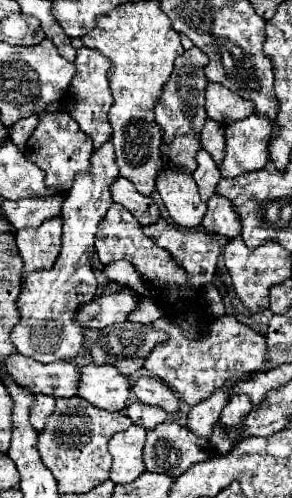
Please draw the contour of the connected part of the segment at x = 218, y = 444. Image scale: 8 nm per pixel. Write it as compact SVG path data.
M215 423L215 429L213 429L209 441L211 441L213 449L217 451L217 455L227 455L233 449L231 447L231 441L227 441L227 435L223 433L223 427L219 423Z

